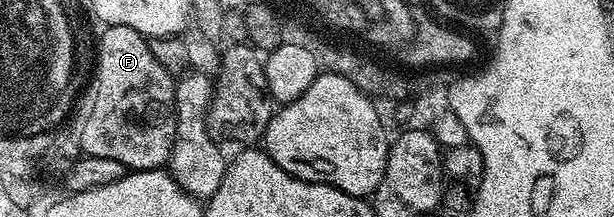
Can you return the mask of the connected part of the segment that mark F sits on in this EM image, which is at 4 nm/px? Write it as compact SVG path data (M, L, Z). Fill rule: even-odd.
M110 25L104 32L97 51L95 47L95 61L101 64L101 70L92 71L89 86L86 87L85 94L80 94L75 105L77 133L81 136L80 152L86 157L116 159L129 171L168 166L177 126L177 112L173 102L175 79L167 71L163 71L159 59L151 55L149 41L139 31L122 25Z

